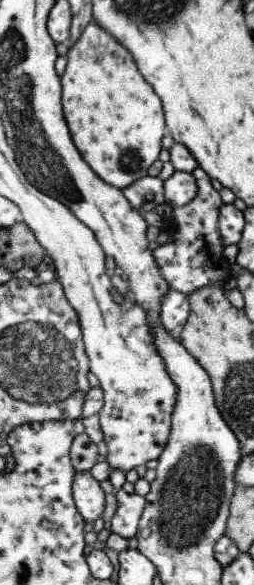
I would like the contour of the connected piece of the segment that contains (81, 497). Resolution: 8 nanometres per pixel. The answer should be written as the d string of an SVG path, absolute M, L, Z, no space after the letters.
M78 472L74 481L74 498L87 522L94 523L105 511L105 491L89 472Z

